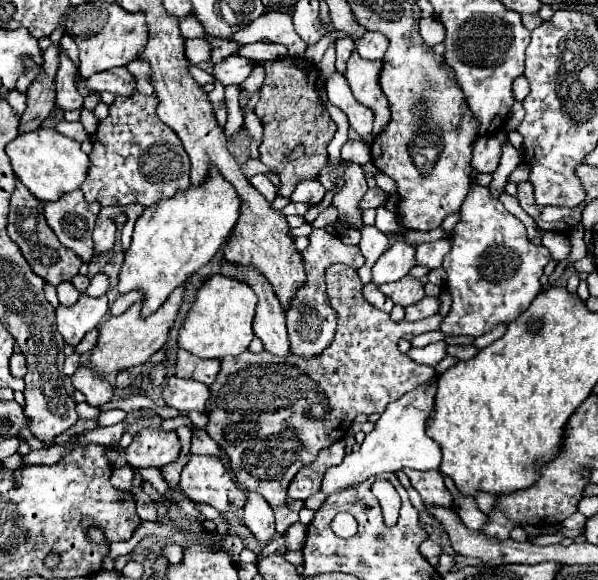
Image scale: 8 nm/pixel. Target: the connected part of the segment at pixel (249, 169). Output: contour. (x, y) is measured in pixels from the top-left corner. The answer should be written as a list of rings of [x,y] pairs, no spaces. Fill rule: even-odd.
[[[249,158],[247,160],[247,162],[244,165],[243,171],[247,178],[251,178],[252,176],[258,173],[267,174],[271,172],[277,174],[276,171],[264,165],[260,161],[260,159],[252,159],[252,158]]]

